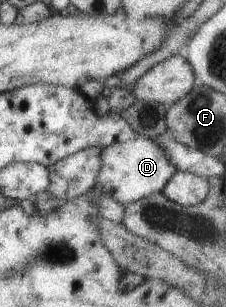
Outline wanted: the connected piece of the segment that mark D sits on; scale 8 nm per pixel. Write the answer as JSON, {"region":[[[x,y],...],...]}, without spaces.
{"region":[[[144,136],[110,144],[101,149],[99,158],[101,166],[96,174],[95,186],[123,205],[161,192],[178,171],[177,167],[169,162],[163,147]]]}

